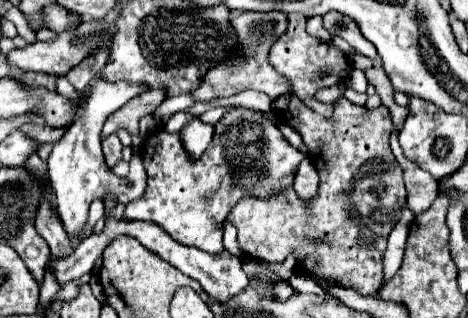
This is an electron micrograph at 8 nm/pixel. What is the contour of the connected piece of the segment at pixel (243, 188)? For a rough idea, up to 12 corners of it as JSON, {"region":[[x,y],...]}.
{"region":[[245,108],[191,158],[181,134],[143,146],[125,220],[221,254],[239,198],[293,184],[303,152]]}

